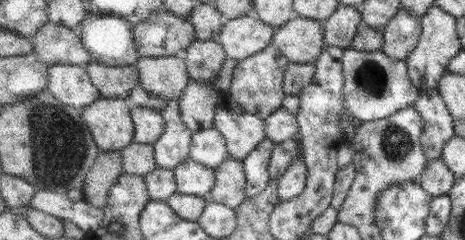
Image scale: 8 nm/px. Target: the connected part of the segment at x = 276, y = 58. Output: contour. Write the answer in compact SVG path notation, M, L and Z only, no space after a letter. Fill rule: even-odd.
M272 42L259 54L253 55L245 61L239 61L227 95L242 104L245 111L266 120L275 110L283 107L282 103L287 96L284 91L284 82L290 63L289 58L283 55L279 51L279 47Z

